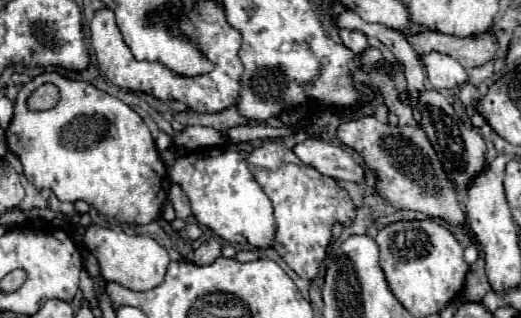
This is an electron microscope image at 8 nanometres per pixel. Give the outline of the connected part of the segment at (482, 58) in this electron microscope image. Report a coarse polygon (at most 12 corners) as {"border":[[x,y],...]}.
{"border":[[424,30],[408,34],[418,54],[436,50],[464,68],[498,52],[490,32],[456,38]]}

